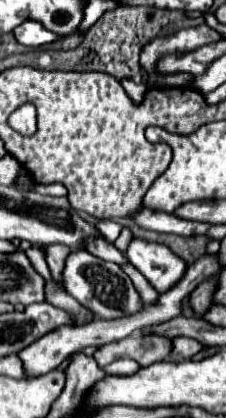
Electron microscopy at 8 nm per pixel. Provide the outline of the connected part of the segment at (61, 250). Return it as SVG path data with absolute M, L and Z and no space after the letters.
M48 245L48 247L44 247L44 251L46 251L46 261L48 261L48 267L52 273L52 281L56 281L56 285L64 287L62 271L64 271L64 261L66 261L70 249L64 245Z

